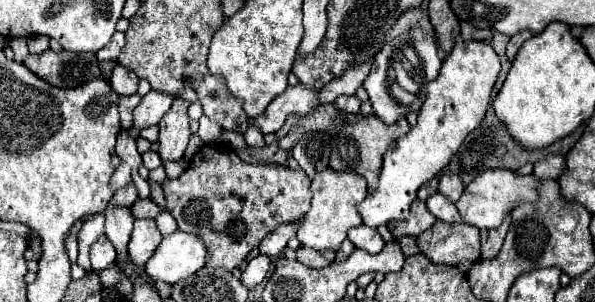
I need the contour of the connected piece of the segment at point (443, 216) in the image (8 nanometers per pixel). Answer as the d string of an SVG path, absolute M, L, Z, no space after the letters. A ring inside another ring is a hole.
M432 194L432 196L426 200L426 206L428 206L428 210L430 210L438 220L444 220L444 222L462 222L456 204L450 202L450 200L448 200L446 196L442 196L442 194Z

